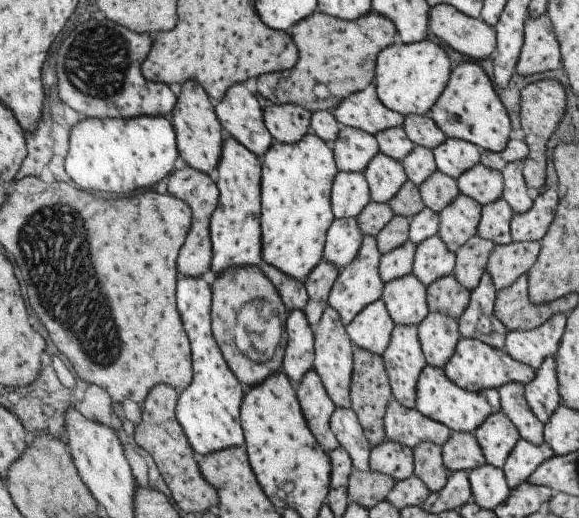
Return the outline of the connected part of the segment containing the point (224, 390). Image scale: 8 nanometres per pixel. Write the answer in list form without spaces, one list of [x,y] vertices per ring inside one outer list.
[[[183,276],[177,282],[177,310],[191,340],[193,378],[187,388],[179,391],[175,414],[185,436],[201,456],[244,444],[240,411],[244,393],[242,382],[226,363],[212,333],[212,290],[203,278]]]

